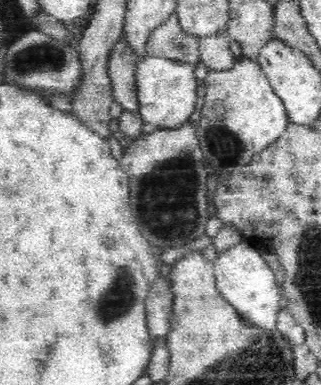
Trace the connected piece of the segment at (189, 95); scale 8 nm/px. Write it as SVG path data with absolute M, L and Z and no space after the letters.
M144 56L138 60L134 72L135 97L143 123L154 125L157 129L178 129L188 123L197 101L197 79L193 74L195 68L190 64L183 64L182 62L177 62L177 60L156 56Z

